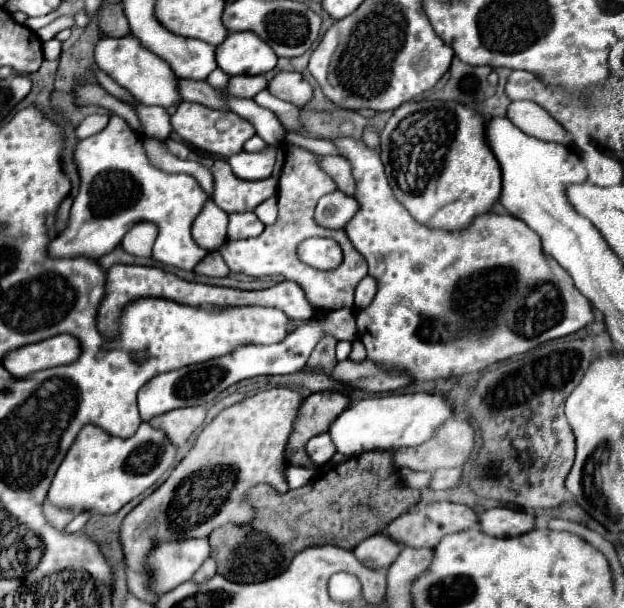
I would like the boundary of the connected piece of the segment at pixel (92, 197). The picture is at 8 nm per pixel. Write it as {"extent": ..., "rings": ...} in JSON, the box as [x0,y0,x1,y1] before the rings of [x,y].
{"extent":[48,115,208,271],"rings":[[[112,115],[102,133],[82,139],[76,145],[74,161],[78,165],[82,183],[72,203],[70,221],[64,233],[60,233],[48,247],[52,257],[84,255],[100,259],[102,255],[110,253],[122,241],[126,231],[138,221],[154,221],[160,227],[152,258],[164,265],[192,271],[196,263],[208,253],[196,245],[190,235],[190,225],[208,199],[208,193],[190,175],[164,173],[152,167],[144,153],[142,139],[144,135],[134,133],[122,117]]]}

